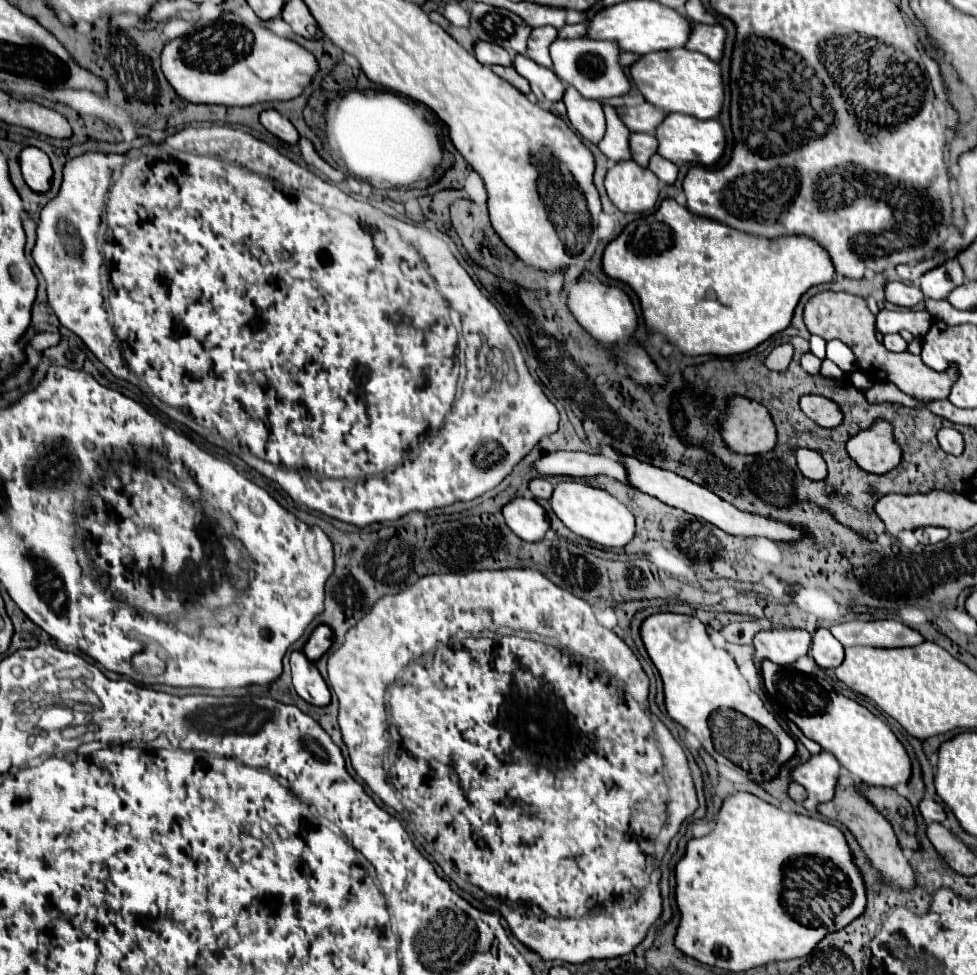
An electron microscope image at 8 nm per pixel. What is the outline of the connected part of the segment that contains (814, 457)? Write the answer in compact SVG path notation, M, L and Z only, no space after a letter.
M798 449L796 451L796 459L798 459L798 469L802 471L804 477L808 479L824 479L828 469L826 469L826 461L822 459L822 455L814 449Z

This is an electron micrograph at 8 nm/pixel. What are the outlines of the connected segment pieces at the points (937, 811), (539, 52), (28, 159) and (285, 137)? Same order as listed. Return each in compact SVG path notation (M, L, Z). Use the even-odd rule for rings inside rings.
M924 797L920 801L920 813L922 813L922 817L924 817L926 823L934 823L934 821L944 823L946 821L944 807L940 803L936 803L932 797Z
M538 27L538 29L532 29L530 37L528 37L528 49L526 49L526 55L536 61L538 65L542 67L552 67L552 61L550 61L550 55L548 55L548 47L550 43L556 39L556 27Z
M38 147L22 149L20 167L22 167L22 175L24 175L26 185L34 193L46 193L50 189L52 167L50 167L50 159L44 151L40 151Z
M268 109L268 111L264 111L262 115L260 115L260 123L272 133L272 135L276 135L278 139L282 139L282 141L286 141L286 143L290 143L290 145L296 145L298 143L298 131L294 129L294 125L286 119L286 117L282 117L278 111L274 111L274 109Z

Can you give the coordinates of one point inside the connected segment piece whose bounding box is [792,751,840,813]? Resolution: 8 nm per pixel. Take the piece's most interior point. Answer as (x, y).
(819, 774)

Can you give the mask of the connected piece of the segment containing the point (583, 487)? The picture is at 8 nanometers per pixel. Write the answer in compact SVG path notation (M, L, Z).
M562 481L554 487L550 507L556 517L576 535L604 547L624 547L634 537L634 515L610 493L586 483Z

